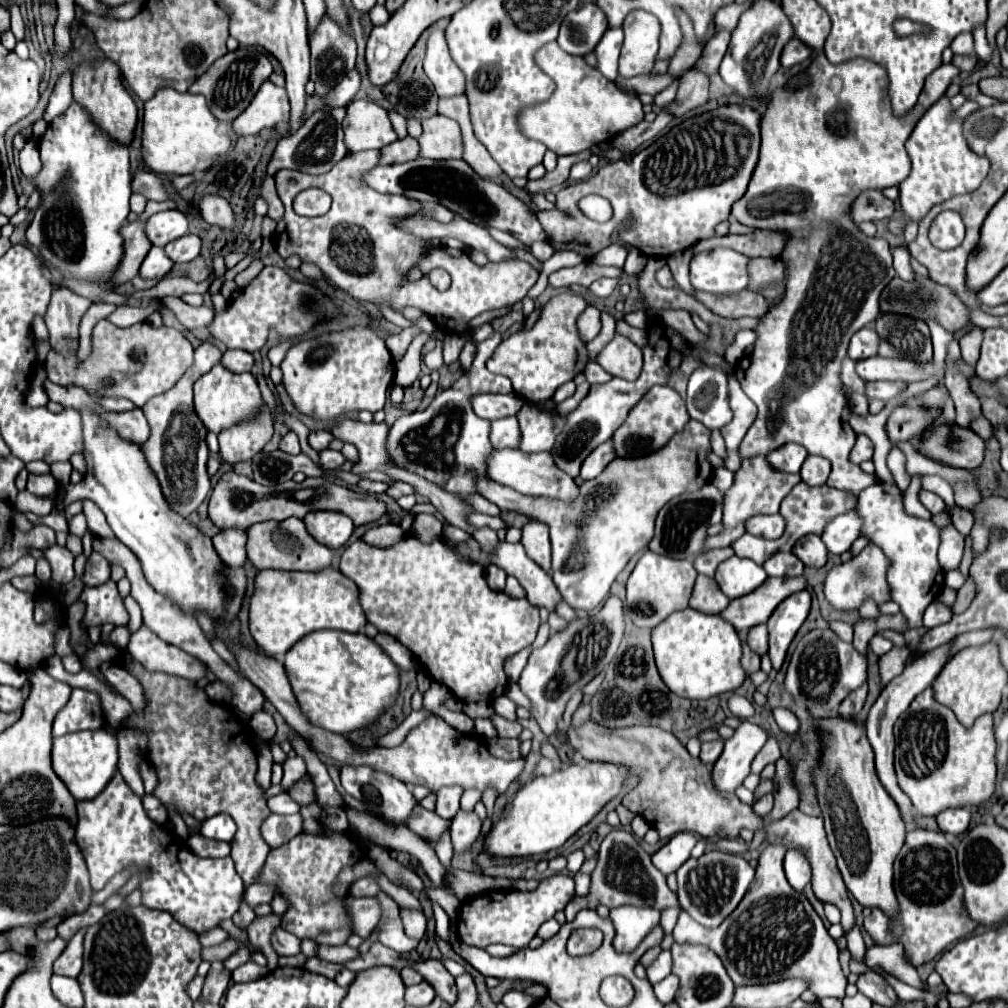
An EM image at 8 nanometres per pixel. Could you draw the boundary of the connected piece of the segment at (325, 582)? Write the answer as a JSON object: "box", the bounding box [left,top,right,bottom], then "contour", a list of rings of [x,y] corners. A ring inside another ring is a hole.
{"box":[249,565,367,657],"contour":[[[335,565],[323,571],[259,571],[249,601],[249,629],[255,643],[271,657],[283,655],[307,633],[317,629],[339,629],[359,633],[367,619],[359,605],[359,589]]]}

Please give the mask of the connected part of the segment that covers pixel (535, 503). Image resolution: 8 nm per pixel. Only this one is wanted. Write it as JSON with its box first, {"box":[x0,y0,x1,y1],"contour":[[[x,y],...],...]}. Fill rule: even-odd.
{"box":[479,421,713,611],"contour":[[[689,421],[687,427],[679,435],[673,435],[667,443],[667,447],[661,447],[659,451],[653,451],[651,455],[641,455],[639,459],[619,459],[615,457],[599,477],[591,481],[583,481],[579,485],[579,499],[567,507],[567,503],[551,503],[551,499],[531,499],[525,495],[519,495],[517,491],[511,491],[509,487],[503,487],[491,479],[479,481],[479,493],[487,497],[491,503],[495,503],[501,511],[511,511],[519,515],[527,515],[529,519],[543,521],[551,529],[551,545],[553,545],[553,569],[551,577],[561,591],[563,599],[573,609],[591,611],[595,609],[609,593],[613,581],[623,571],[623,567],[629,563],[629,559],[645,549],[653,537],[653,525],[659,509],[673,499],[675,495],[687,493],[687,491],[699,491],[703,483],[709,483],[713,467],[709,463],[711,443],[709,443],[711,431],[703,427],[699,421]],[[589,501],[597,501],[597,505],[591,509]]]}

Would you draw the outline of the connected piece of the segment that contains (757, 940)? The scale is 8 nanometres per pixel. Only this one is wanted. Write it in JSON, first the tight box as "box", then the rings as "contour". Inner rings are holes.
{"box":[673,843,847,999],"contour":[[[767,843],[759,855],[757,873],[749,887],[751,891],[747,891],[739,907],[719,927],[705,929],[681,911],[673,937],[677,943],[705,943],[723,961],[737,987],[801,977],[809,981],[811,991],[819,999],[843,999],[847,979],[839,965],[837,943],[829,937],[821,917],[815,913],[807,897],[787,883],[783,871],[785,851],[787,847],[783,847],[783,843]]]}

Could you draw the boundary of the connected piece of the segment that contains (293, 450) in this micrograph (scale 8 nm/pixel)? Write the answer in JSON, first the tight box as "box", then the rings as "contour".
{"box":[279,431,301,455],"contour":[[[289,431],[289,433],[281,439],[279,449],[285,451],[285,453],[289,453],[289,455],[299,455],[301,449],[299,449],[299,439],[297,439],[297,435],[295,435],[293,431]]]}

